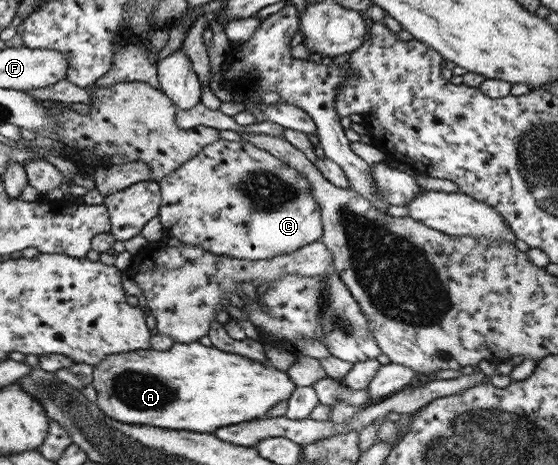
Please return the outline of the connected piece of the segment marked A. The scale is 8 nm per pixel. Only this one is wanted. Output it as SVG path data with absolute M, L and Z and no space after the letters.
M198 341L173 342L171 347L164 351L149 348L106 356L106 359L92 367L91 384L96 392L95 405L115 421L165 429L209 432L241 421L262 419L273 405L287 402L297 387L287 372L277 370L269 362L263 364L213 346L206 347Z

